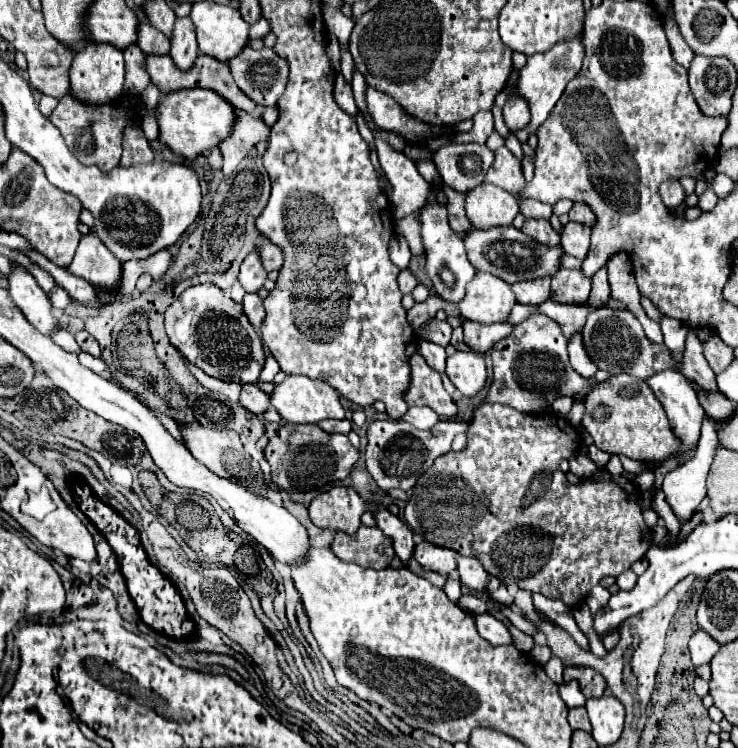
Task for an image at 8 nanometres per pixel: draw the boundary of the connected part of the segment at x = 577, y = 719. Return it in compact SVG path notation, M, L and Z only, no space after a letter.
M582 706L582 708L570 708L568 722L570 722L570 726L572 726L574 730L584 730L584 732L590 732L588 714L584 712L584 706Z

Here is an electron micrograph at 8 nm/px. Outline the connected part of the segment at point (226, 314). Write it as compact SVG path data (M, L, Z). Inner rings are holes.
M198 284L184 290L166 310L166 336L200 370L218 380L256 384L264 366L260 334L246 318L242 304L234 302L214 284Z

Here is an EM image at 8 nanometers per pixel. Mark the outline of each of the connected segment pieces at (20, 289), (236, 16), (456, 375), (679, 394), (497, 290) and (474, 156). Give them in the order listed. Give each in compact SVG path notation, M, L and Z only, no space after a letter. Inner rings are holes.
M14 266L6 278L8 292L28 322L42 334L52 334L58 326L58 318L52 314L52 304L46 292L36 284L34 276L22 266Z
M196 2L192 4L190 18L196 26L200 52L216 56L220 62L228 62L232 56L238 56L250 42L250 24L244 22L236 8L216 2Z
M456 352L446 360L446 374L464 396L474 396L486 382L486 362L482 354Z
M662 370L650 376L648 386L656 394L656 398L662 402L670 426L674 432L684 440L684 448L680 452L686 452L690 446L694 446L700 438L700 416L704 416L702 406L684 382L684 378L676 370Z
M476 274L464 300L458 304L460 314L466 320L480 324L506 322L512 308L516 306L516 296L510 284L492 274Z
M478 142L450 144L436 150L432 160L446 186L468 192L484 180L484 172L488 172L494 160L494 152Z

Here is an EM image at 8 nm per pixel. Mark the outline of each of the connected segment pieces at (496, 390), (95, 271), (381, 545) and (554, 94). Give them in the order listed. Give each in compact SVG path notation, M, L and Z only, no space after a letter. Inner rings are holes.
M542 314L526 318L508 338L500 340L500 344L494 344L492 362L494 378L486 394L486 402L498 402L524 414L546 412L556 398L588 394L598 386L594 378L584 378L570 366L566 336L562 334L560 324Z
M94 232L80 238L76 256L66 270L108 294L116 292L122 282L122 264L112 256L112 252L108 252L108 248L104 248Z
M360 526L354 536L334 532L330 550L344 562L354 562L362 568L374 568L374 570L388 568L394 558L392 542L386 536L382 536L380 528L376 526L374 528Z
M572 40L572 44L556 44L556 48L552 48L552 52L542 52L540 56L528 56L526 66L520 70L518 92L530 104L531 120L526 128L515 133L520 144L524 144L528 140L528 134L535 133L540 124L548 118L550 110L554 108L558 98L562 96L566 84L578 74L582 60L584 60L584 48L582 48L580 40Z

